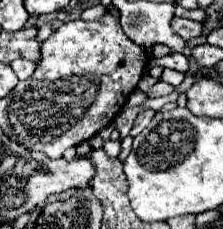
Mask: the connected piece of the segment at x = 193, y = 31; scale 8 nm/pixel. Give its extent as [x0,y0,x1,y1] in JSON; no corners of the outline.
[171,18,201,40]

